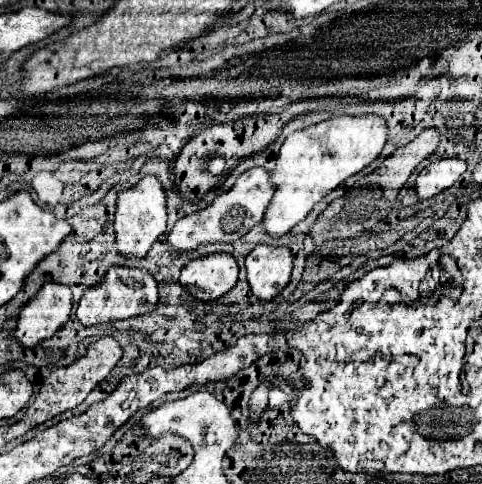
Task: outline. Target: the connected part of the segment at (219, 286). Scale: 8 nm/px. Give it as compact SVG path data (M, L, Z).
M214 254L192 260L180 274L180 284L198 302L216 302L238 282L238 264L230 254Z

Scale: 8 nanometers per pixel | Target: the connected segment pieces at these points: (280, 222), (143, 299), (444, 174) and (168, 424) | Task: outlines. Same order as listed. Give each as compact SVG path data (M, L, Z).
M336 116L300 132L292 132L284 140L276 168L272 170L270 182L276 192L264 212L264 232L274 238L288 234L328 192L374 162L386 144L386 136L386 122L376 116Z
M110 268L108 276L104 278L104 284L98 284L96 288L88 288L88 292L82 296L76 316L82 326L90 328L114 320L126 320L126 318L150 314L158 304L160 304L158 284L150 272L140 268Z
M442 158L428 164L414 182L418 200L428 200L450 188L466 172L466 168L466 162L460 158Z
M194 392L188 398L182 398L178 402L166 402L160 408L154 408L146 412L142 420L142 428L148 436L160 436L164 432L176 432L182 438L190 440L192 444L234 444L240 428L236 422L232 422L232 416L224 402L216 400L210 392Z

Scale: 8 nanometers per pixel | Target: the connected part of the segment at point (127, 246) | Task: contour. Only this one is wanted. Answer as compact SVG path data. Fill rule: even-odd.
M144 176L134 188L118 194L114 230L118 254L124 258L144 258L158 236L166 234L166 192L162 190L158 178Z

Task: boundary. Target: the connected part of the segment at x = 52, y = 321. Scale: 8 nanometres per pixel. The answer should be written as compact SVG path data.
M44 284L44 288L40 290L40 296L36 296L36 300L30 300L18 318L18 326L14 330L14 338L24 346L24 348L34 348L38 346L42 340L52 338L66 322L72 310L72 292L68 286L62 284Z

